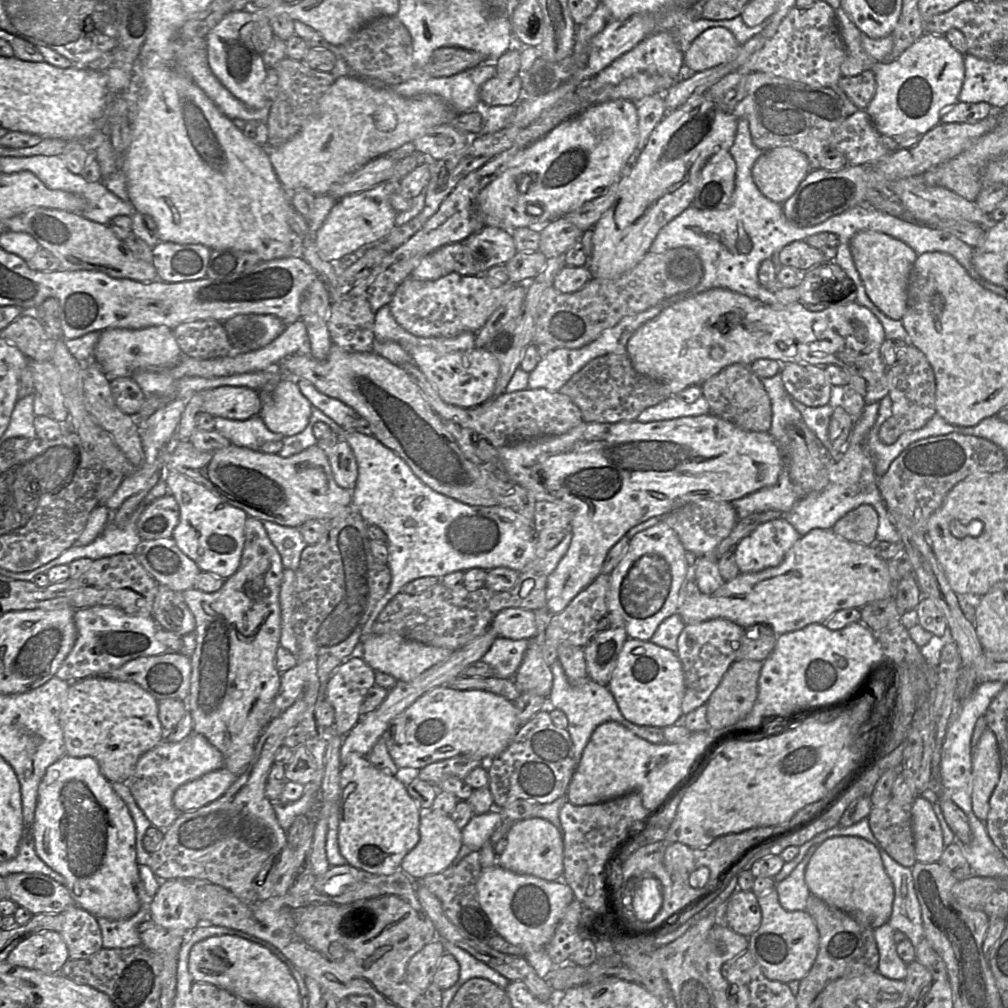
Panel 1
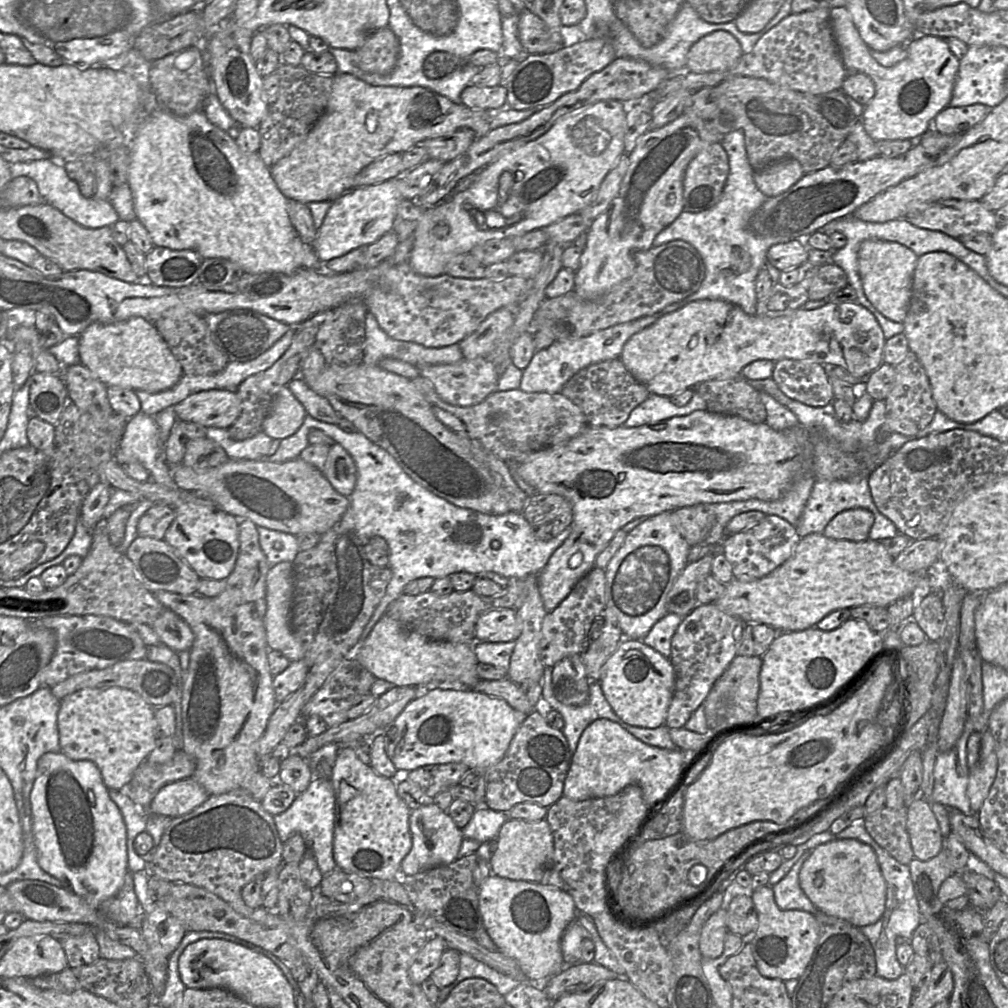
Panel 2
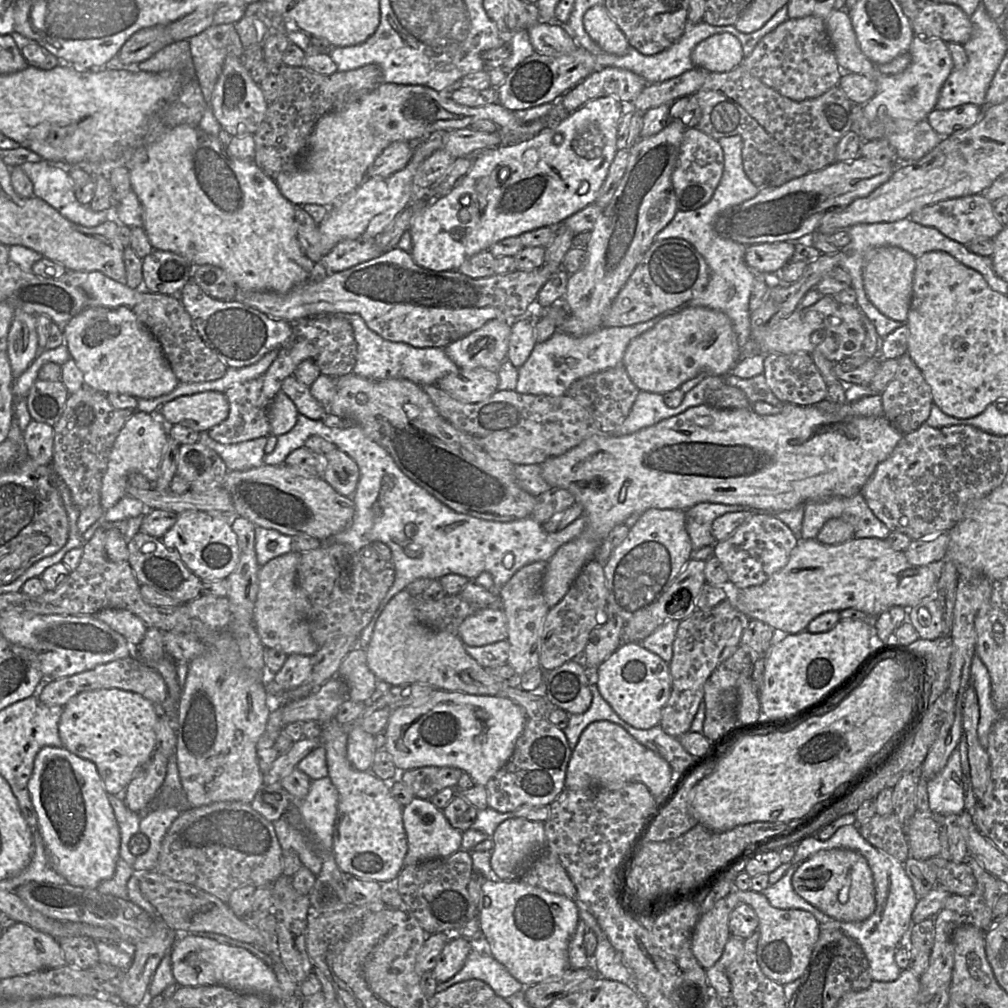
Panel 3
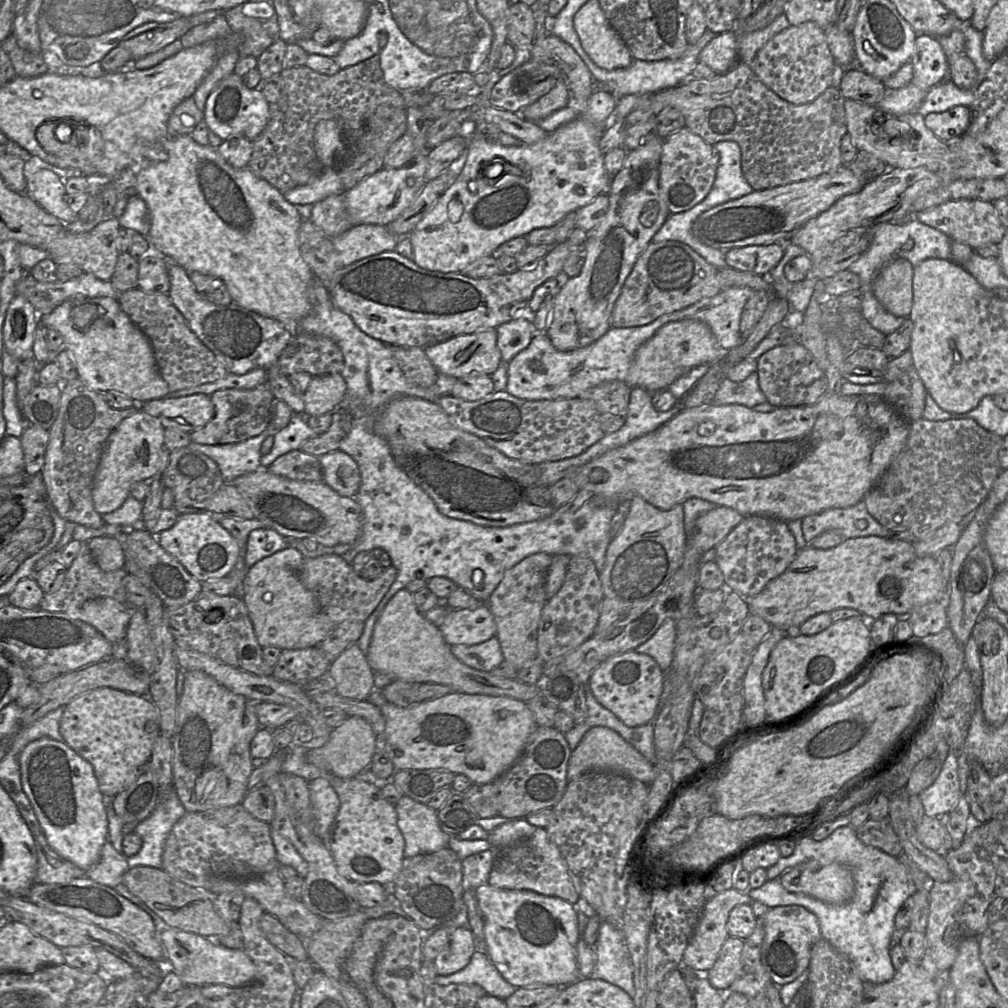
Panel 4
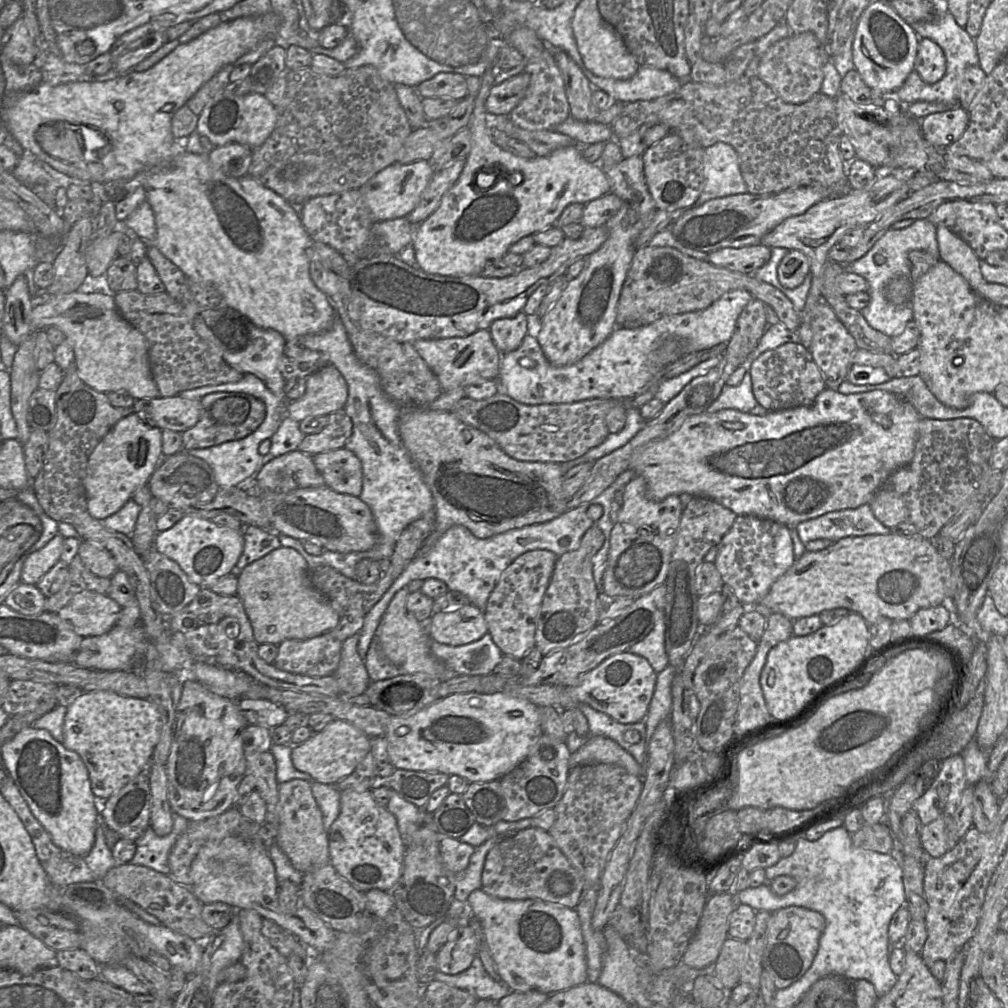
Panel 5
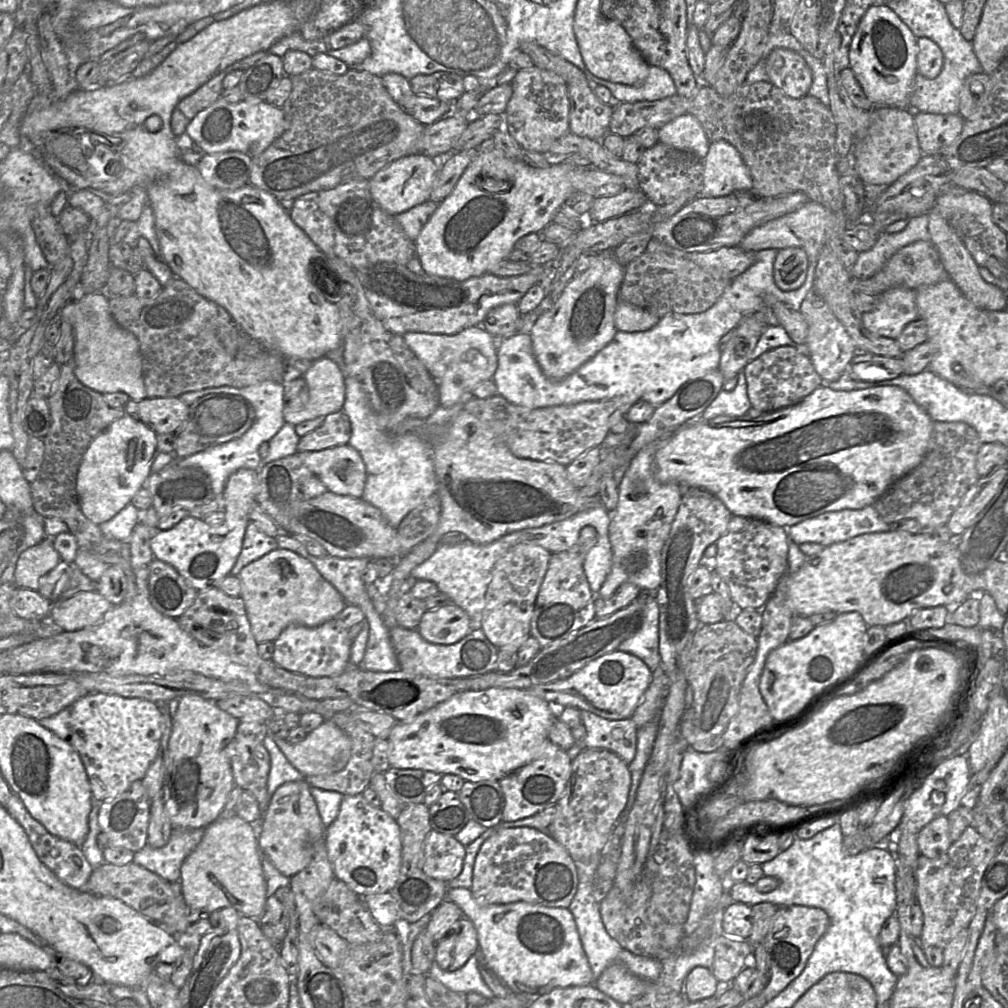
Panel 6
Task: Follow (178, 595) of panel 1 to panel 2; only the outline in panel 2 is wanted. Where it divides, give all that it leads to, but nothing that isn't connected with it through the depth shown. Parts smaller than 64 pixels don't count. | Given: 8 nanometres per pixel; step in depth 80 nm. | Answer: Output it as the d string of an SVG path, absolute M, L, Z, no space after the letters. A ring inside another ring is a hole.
M166 609L152 624L161 643L177 653L190 650L194 633L187 622L170 609Z

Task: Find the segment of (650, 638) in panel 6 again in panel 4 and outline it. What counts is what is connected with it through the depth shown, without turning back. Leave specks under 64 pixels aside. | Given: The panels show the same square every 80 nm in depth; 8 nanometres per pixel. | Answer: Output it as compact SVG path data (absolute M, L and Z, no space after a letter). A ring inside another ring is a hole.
M667 619L654 635L639 645L635 651L652 657L663 672L667 671L674 659L676 631L676 621Z

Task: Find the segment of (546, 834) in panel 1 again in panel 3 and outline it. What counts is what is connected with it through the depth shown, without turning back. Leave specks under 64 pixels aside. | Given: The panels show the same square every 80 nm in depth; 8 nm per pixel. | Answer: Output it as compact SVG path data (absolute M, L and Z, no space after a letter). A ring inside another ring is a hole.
M519 817L502 822L491 839L494 842L491 867L497 878L502 881L519 880L538 854L547 847L544 822L530 821Z

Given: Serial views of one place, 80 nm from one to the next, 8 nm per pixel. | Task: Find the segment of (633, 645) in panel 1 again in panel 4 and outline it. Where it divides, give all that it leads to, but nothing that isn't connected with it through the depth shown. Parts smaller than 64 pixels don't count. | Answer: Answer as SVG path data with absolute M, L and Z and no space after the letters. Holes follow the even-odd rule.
M635 650L615 655L599 665L591 674L587 687L603 707L611 711L628 727L653 722L660 707L665 672L657 662Z

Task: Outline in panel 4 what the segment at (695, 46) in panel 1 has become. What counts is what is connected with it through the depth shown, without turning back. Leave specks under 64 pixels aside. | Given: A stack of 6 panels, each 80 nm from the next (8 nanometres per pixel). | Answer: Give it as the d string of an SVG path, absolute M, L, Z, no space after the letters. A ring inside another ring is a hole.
M724 32L712 38L699 53L699 61L717 74L733 68L739 60L739 41L734 32Z

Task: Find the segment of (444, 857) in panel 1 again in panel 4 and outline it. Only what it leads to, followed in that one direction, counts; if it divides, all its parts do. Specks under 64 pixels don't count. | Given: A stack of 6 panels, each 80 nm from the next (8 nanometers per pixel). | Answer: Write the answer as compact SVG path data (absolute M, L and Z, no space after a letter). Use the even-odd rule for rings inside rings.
M407 796L398 800L395 810L397 825L405 840L405 857L432 853L448 847L451 836L439 826L438 810Z

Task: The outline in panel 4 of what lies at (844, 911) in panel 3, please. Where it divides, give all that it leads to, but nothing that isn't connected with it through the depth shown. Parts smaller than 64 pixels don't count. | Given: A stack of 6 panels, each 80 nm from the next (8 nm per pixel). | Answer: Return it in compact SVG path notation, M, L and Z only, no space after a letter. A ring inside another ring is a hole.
M807 861L786 869L779 879L791 893L805 894L828 903L845 903L854 891L851 871L839 863L820 865Z

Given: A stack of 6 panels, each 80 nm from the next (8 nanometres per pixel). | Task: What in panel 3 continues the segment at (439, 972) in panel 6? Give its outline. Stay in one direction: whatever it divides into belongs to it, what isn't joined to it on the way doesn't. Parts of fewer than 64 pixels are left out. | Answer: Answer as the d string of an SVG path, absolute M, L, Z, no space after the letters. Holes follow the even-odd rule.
M472 950L463 968L449 980L437 983L436 990L437 992L444 991L454 984L471 979L485 982L493 989L496 996L503 999L525 988L492 955Z

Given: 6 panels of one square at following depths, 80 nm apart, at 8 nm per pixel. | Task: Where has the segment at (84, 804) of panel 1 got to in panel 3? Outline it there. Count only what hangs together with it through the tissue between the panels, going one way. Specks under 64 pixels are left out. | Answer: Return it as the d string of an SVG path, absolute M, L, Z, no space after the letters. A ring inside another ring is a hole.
M45 746L37 753L34 761L34 768L32 775L28 781L28 790L31 797L31 802L35 809L38 818L38 825L40 832L45 843L45 846L48 850L50 862L53 869L63 876L68 884L73 886L80 886L86 888L98 888L98 886L105 880L108 880L113 877L116 869L116 863L120 858L120 831L119 826L113 811L113 808L109 801L109 794L106 792L102 779L98 773L95 763L87 759L83 759L70 751L68 751L63 746L61 747L52 747Z

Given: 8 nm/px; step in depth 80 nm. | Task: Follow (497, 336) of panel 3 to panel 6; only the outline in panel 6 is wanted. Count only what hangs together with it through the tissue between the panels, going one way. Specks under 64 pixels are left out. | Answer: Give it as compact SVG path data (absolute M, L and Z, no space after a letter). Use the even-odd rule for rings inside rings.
M482 325L469 327L452 335L407 332L402 337L436 382L440 395L439 405L443 407L453 406L477 384L492 379L497 369L498 339Z

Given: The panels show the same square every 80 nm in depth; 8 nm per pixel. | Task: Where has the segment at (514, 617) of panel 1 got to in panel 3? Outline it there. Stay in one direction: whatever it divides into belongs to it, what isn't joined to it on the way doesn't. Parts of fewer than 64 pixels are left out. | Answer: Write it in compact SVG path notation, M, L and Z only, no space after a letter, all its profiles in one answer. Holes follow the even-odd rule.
M497 606L477 610L458 627L456 634L467 646L485 646L507 639L504 612Z

